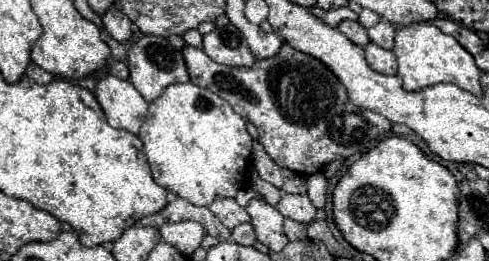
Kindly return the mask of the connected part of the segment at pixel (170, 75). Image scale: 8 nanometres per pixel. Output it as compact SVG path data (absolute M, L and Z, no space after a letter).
M141 36L129 50L129 80L133 82L133 86L141 92L141 96L151 102L155 100L157 96L163 94L163 90L169 86L169 84L175 84L175 82L189 82L189 72L185 68L185 62L183 62L183 56L179 50L175 50L167 38L161 38L161 36Z

